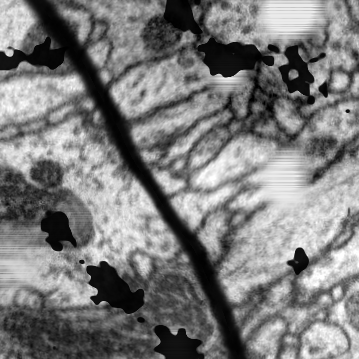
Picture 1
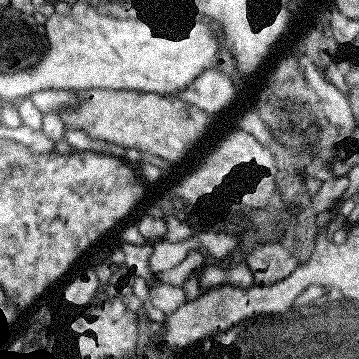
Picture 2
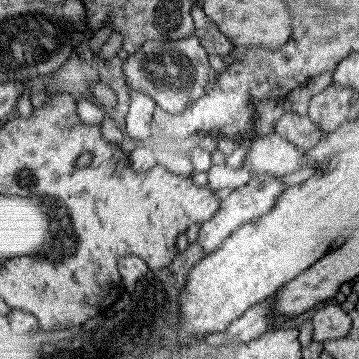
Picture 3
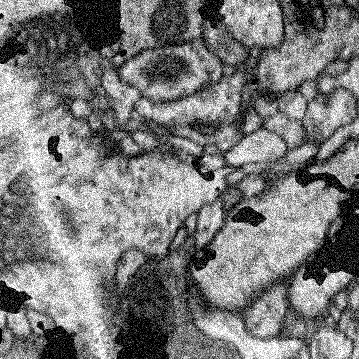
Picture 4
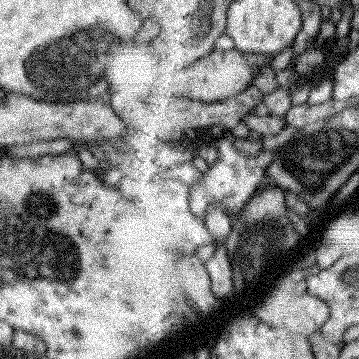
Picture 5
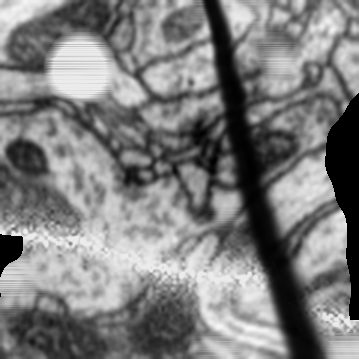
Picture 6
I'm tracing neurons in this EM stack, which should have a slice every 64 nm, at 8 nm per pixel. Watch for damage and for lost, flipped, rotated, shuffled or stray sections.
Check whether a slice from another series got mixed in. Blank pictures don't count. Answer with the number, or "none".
2

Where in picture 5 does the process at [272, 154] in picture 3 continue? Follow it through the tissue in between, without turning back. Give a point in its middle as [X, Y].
[229, 182]

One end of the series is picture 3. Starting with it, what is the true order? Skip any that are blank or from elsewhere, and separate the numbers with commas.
3, 4, 1, 6, 5

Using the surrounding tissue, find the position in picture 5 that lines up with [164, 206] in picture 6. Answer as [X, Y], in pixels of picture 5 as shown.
[177, 206]

